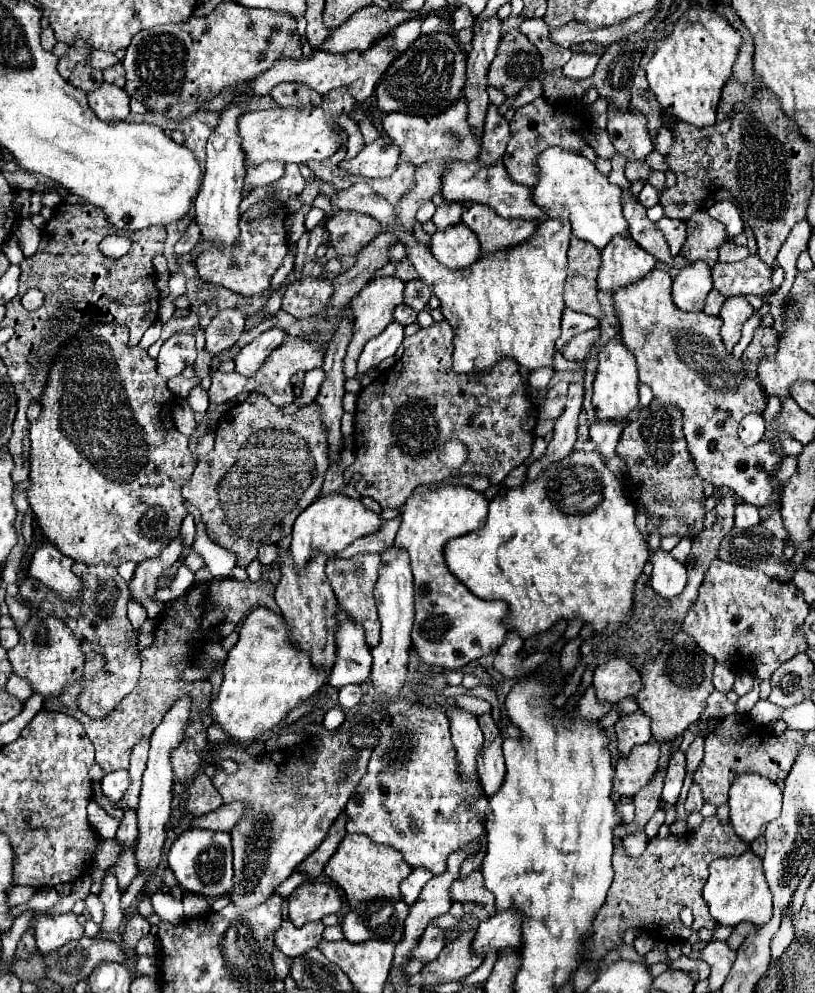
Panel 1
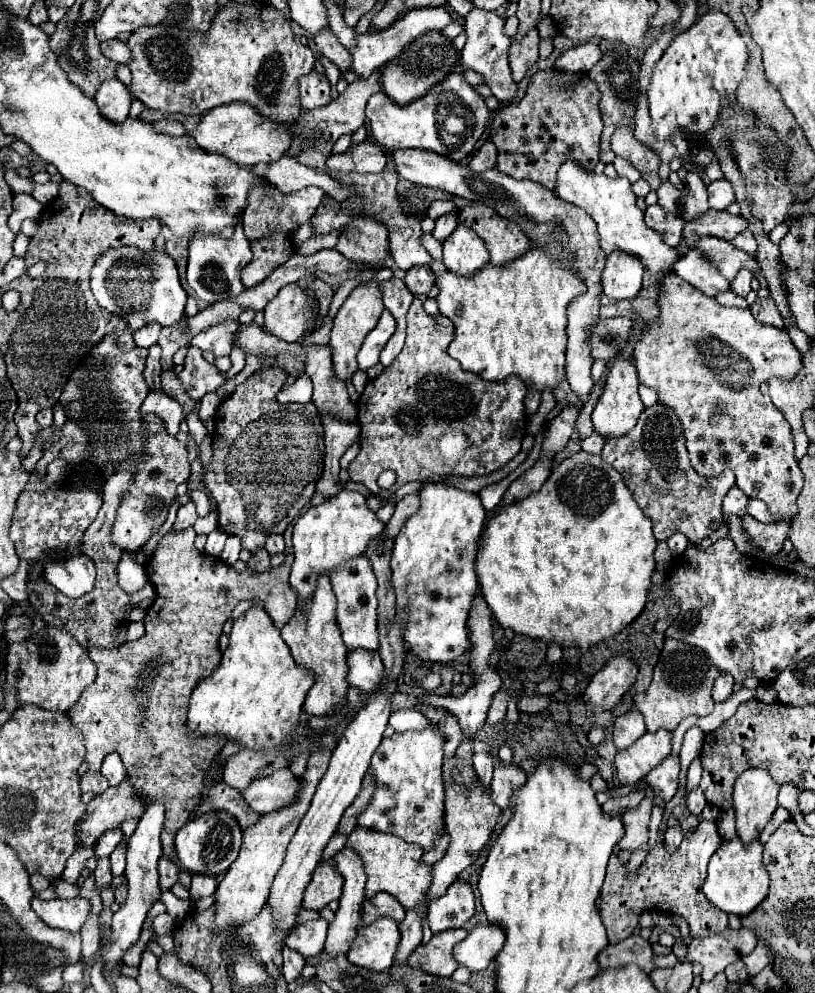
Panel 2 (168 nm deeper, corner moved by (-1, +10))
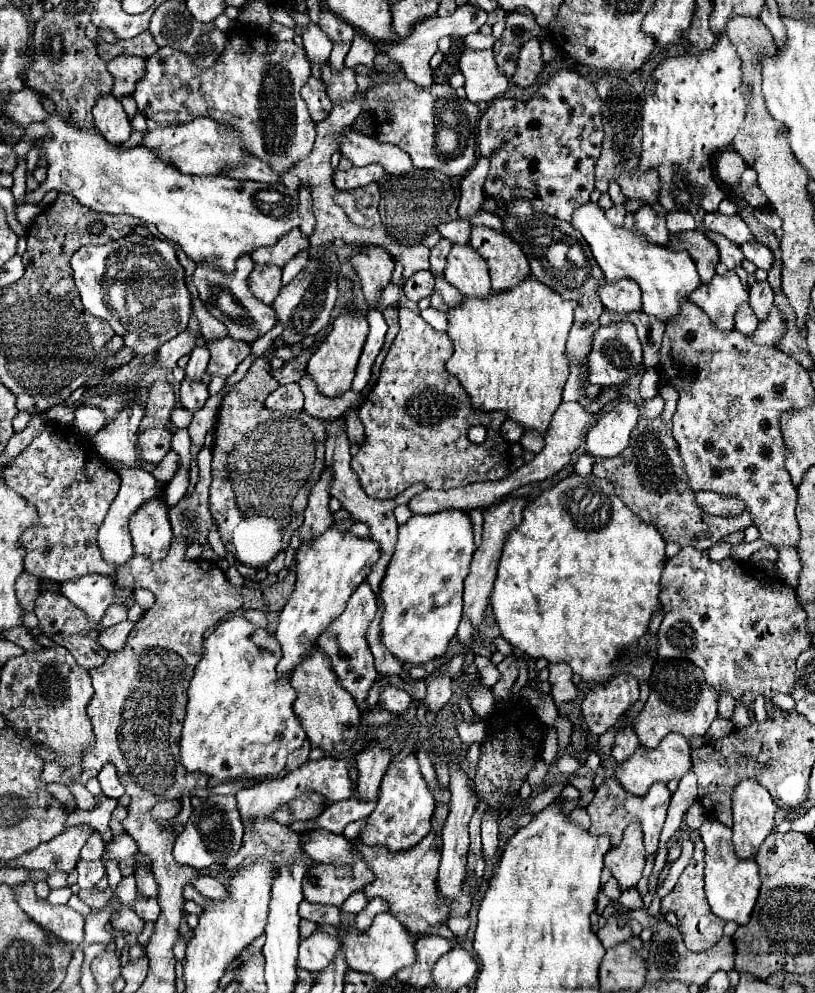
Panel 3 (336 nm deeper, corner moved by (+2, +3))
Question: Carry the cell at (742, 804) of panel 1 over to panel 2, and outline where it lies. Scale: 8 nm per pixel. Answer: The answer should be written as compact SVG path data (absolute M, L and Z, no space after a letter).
M752 767L738 775L734 783L736 833L748 845L758 839L778 803L778 785L764 769Z

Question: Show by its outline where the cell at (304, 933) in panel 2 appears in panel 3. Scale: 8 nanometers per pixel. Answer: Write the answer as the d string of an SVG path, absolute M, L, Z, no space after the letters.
M313 932L309 938L305 938L299 944L299 962L297 964L299 968L317 974L335 960L339 948L341 944L337 938L331 938L325 932Z

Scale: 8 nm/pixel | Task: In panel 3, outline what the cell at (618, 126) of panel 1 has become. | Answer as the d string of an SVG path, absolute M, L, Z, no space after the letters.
M647 172L643 176L637 174L623 174L617 184L621 186L627 200L641 200L643 204L651 206L659 200L659 176L657 172Z

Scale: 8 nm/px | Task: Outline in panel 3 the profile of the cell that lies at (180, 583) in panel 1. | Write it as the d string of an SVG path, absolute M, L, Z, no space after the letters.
M87 574L77 580L67 580L61 584L61 592L77 608L81 608L91 622L101 622L105 610L111 604L119 604L115 594L115 580L99 574Z

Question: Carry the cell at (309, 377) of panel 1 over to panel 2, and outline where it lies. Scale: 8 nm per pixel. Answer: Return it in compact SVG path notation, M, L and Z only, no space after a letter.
M308 375L298 377L292 385L282 389L276 399L280 403L310 403L312 401L312 379Z

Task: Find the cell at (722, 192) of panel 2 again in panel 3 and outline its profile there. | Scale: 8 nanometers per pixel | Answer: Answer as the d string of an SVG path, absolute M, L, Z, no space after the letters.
M717 36L711 50L663 60L653 78L645 84L641 130L642 149L637 174L655 170L661 164L673 164L687 170L687 180L699 188L699 204L705 212L715 212L725 198L715 180L711 154L723 152L739 132L745 116L745 98L741 96L741 60L729 38Z

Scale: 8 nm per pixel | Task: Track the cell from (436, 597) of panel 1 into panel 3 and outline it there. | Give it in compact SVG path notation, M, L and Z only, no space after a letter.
M459 510L415 514L399 526L395 554L379 588L383 602L381 640L397 660L417 666L445 654L463 614L463 582L473 550L471 520Z

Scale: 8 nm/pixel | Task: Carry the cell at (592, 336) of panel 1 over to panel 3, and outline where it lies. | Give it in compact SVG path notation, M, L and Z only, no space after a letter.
M617 322L611 326L601 326L595 332L593 350L589 354L589 382L599 384L599 386L621 384L629 380L633 374L637 374L641 362L643 362L643 350L637 338L637 330L631 322Z

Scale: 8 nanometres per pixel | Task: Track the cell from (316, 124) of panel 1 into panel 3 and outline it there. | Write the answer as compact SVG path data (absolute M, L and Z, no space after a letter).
M195 118L187 124L149 130L143 134L139 146L147 146L149 150L157 152L161 160L173 164L183 174L201 174L201 176L219 174L223 168L235 166L249 158L249 154L241 150L239 136L225 126L219 126L211 118Z

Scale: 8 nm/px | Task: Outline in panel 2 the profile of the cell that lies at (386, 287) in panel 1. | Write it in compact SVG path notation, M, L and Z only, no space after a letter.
M380 267L376 269L376 277L374 281L368 283L360 283L350 295L348 299L342 303L336 319L334 319L334 327L332 327L332 337L330 337L330 347L332 347L332 363L334 363L334 373L338 379L342 381L350 381L352 373L358 369L356 365L356 353L364 341L364 337L376 327L384 305L382 305L382 289L378 289L378 281L386 281L392 277L392 269L388 267Z

